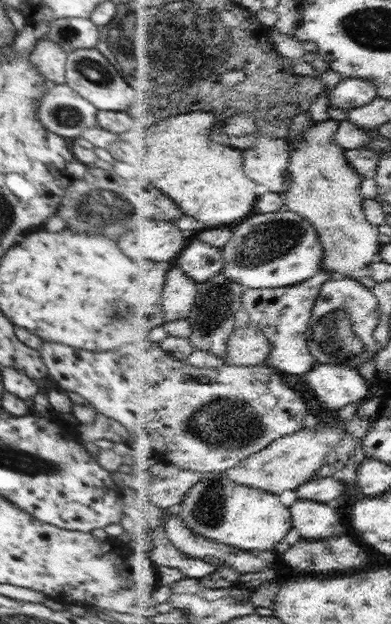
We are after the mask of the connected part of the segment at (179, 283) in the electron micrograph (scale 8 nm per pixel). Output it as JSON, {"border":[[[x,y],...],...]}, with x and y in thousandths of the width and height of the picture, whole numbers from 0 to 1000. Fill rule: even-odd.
{"border":[[[448,423],[432,436],[419,470],[427,518],[483,511],[506,478],[509,452]]]}

